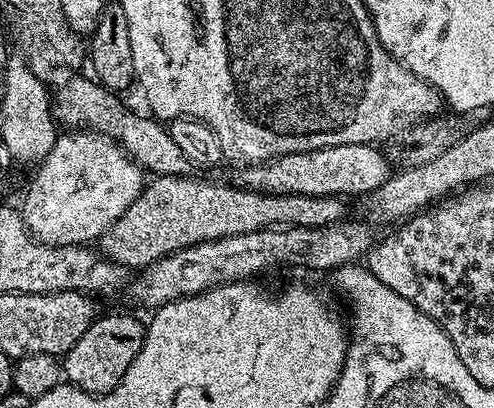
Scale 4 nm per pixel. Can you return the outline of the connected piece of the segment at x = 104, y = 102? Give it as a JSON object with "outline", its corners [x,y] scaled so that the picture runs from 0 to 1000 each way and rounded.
{"outline":[[[160,186],[138,189],[144,194],[113,230],[111,223],[107,230],[107,279],[126,306],[128,299],[136,306],[130,311],[166,314],[170,321],[198,324],[233,341],[269,395],[281,400],[291,419],[304,422],[308,429],[381,424],[383,390],[379,377],[366,373],[366,363],[358,363],[358,350],[350,343],[344,316],[328,297],[306,284],[287,289],[285,282],[255,270],[233,243],[239,238],[227,223],[202,211],[190,189],[152,189]]]}

